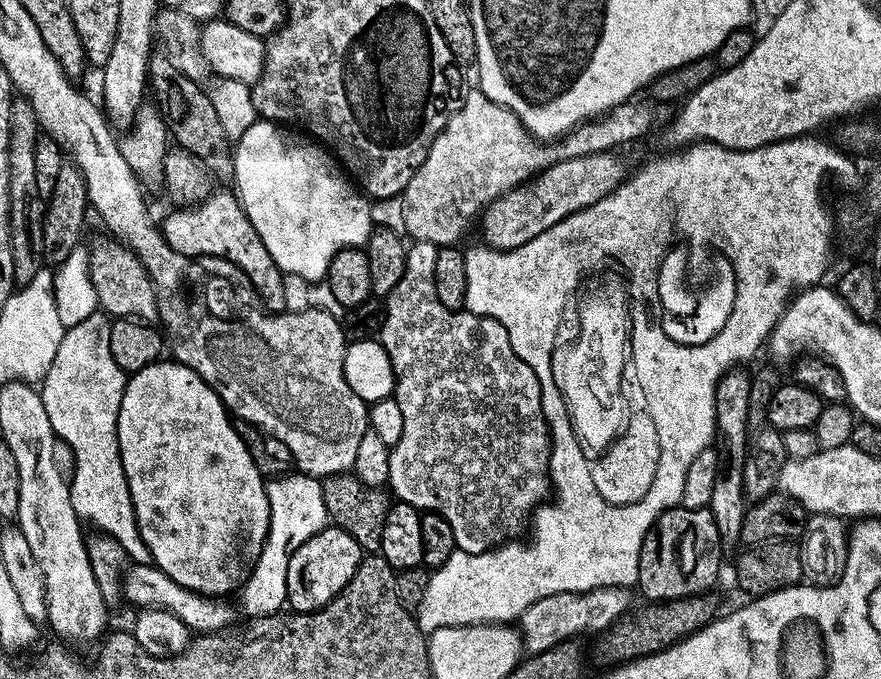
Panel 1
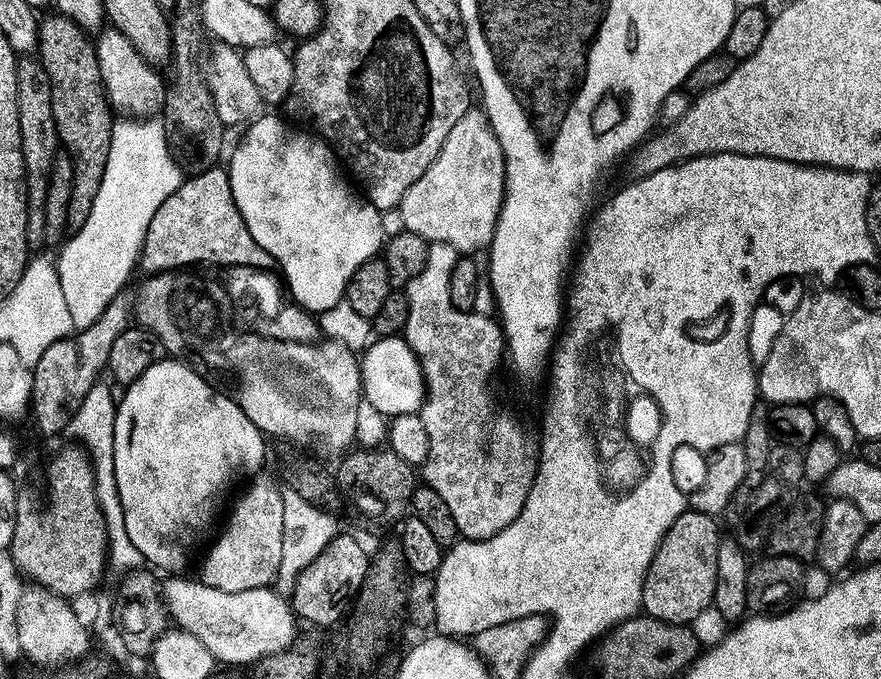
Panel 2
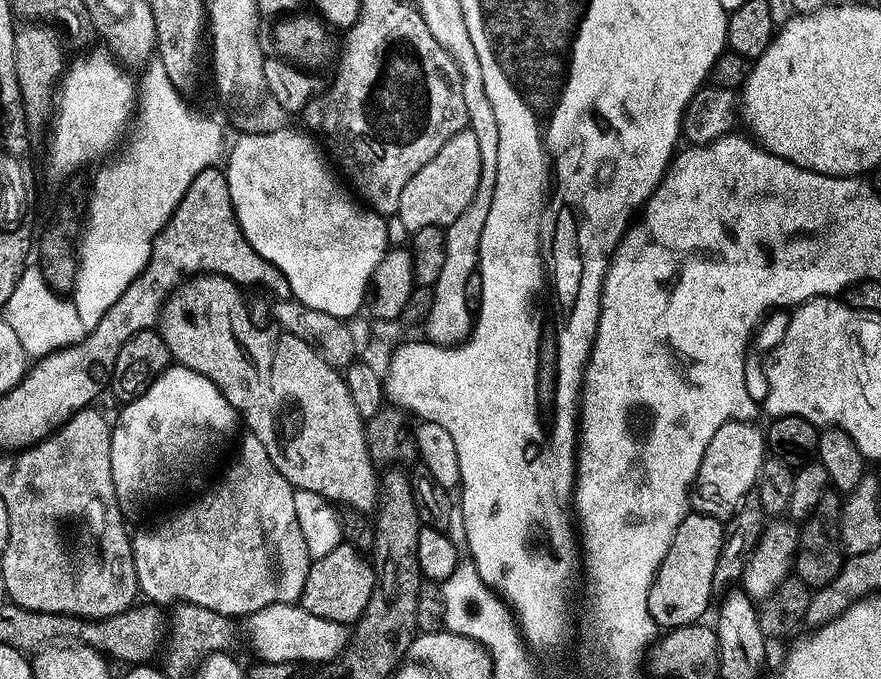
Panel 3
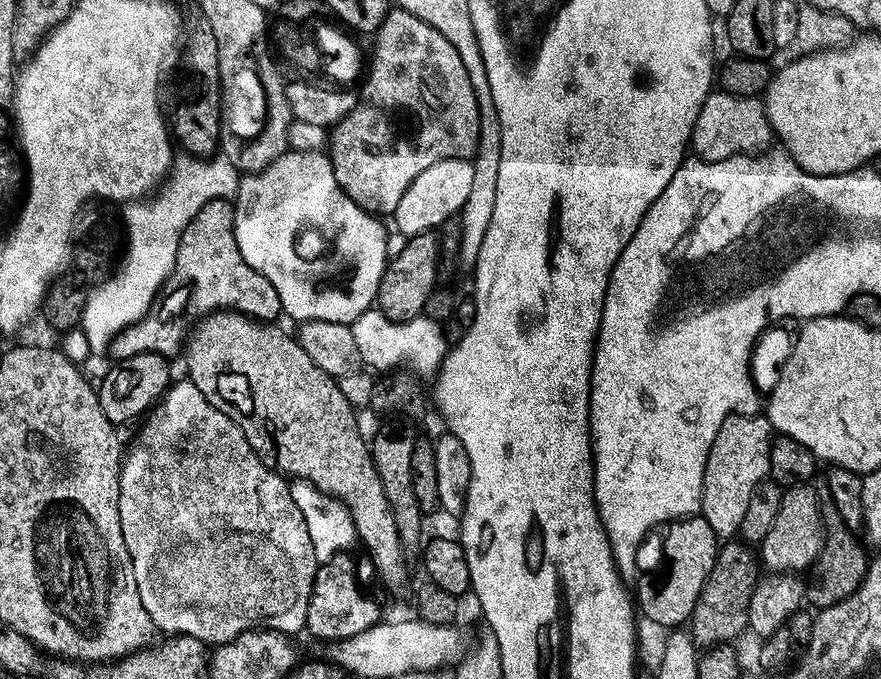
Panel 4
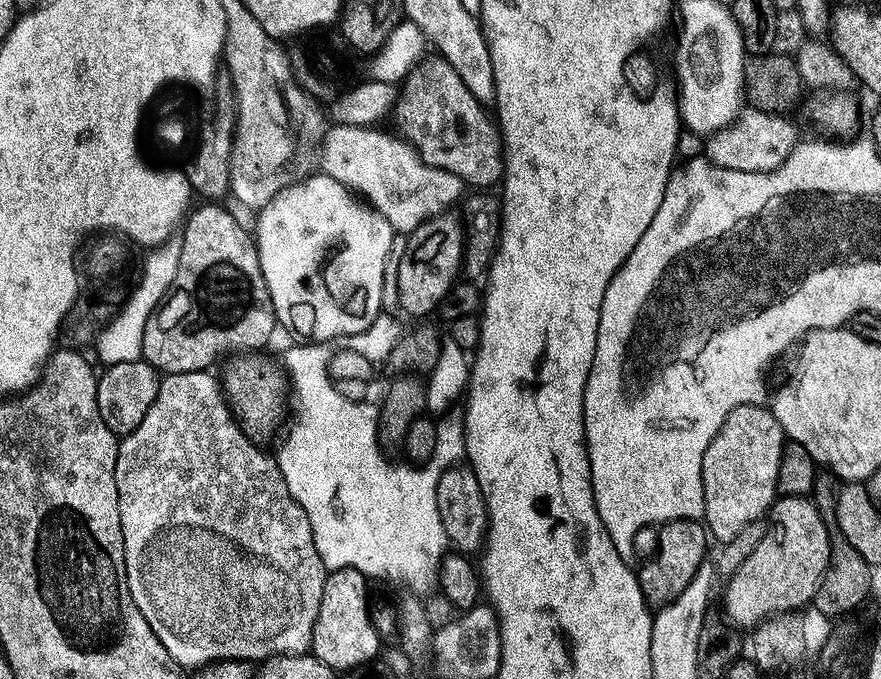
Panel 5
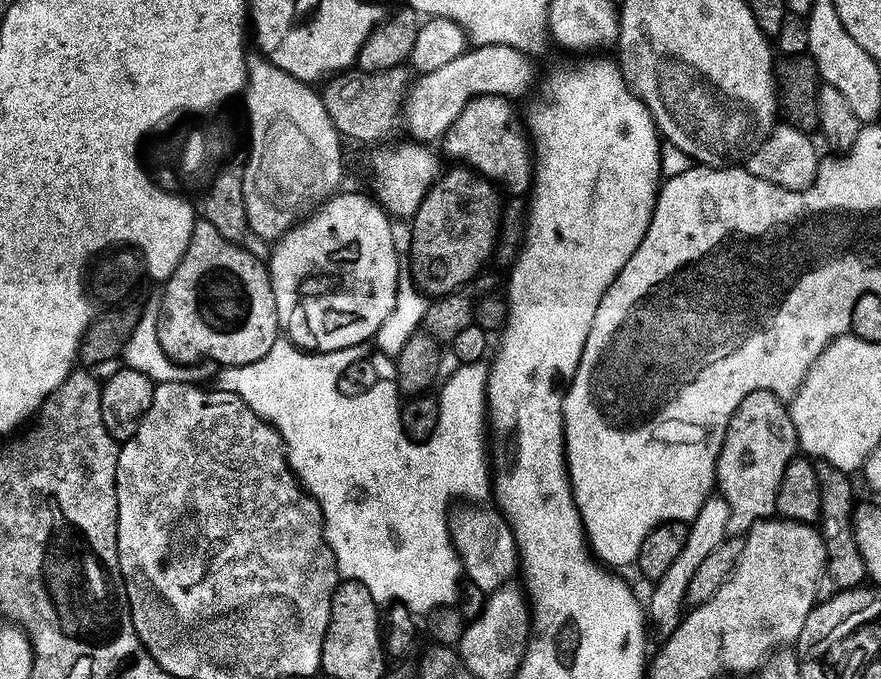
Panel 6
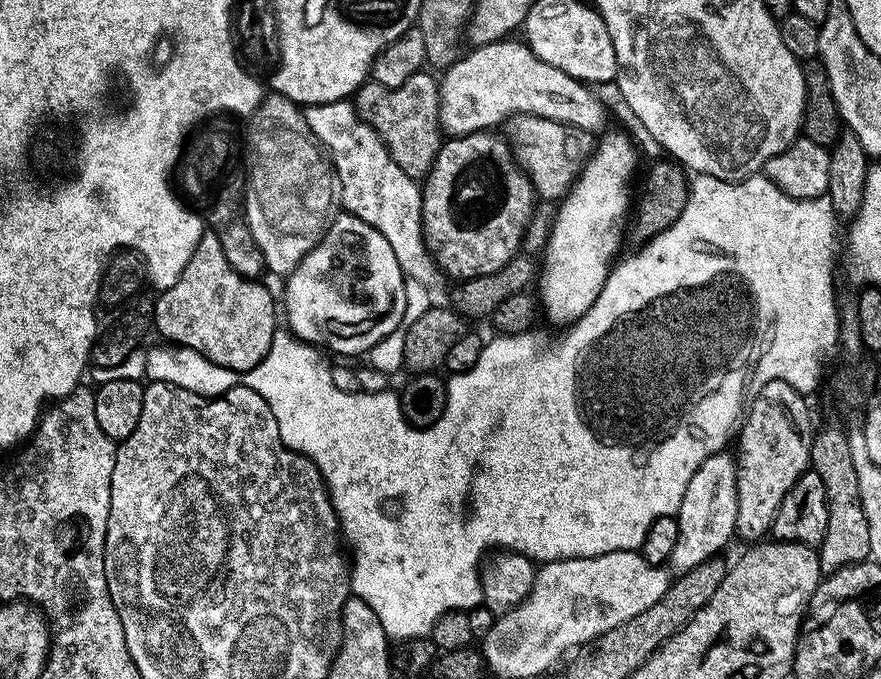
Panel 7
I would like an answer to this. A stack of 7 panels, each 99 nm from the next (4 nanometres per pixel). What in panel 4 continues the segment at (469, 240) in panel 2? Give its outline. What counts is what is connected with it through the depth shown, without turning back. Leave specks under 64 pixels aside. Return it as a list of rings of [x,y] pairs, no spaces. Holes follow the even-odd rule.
[[[443,159],[412,180],[402,201],[392,213],[395,229],[409,236],[433,231],[455,217],[470,196],[474,170],[469,159]]]

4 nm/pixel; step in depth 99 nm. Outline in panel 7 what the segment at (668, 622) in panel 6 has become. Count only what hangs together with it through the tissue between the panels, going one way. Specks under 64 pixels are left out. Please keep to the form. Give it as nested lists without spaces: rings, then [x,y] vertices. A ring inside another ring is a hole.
[[[731,451],[716,452],[690,478],[686,494],[682,494],[682,506],[676,511],[678,538],[674,550],[669,554],[667,563],[671,571],[683,574],[694,570],[702,562],[713,559],[716,552],[736,536],[738,518],[738,486],[736,485],[736,461]]]

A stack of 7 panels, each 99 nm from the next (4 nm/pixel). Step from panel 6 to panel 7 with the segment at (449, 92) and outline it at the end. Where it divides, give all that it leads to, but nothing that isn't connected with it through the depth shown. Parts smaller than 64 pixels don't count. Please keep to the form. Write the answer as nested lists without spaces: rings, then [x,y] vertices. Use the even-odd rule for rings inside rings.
[[[505,38],[503,40],[498,40],[496,42],[490,42],[486,45],[473,47],[470,50],[470,54],[465,53],[459,60],[451,65],[448,69],[443,71],[441,75],[439,86],[440,86],[440,110],[439,110],[439,120],[441,131],[447,137],[454,136],[468,136],[474,132],[487,131],[497,127],[496,124],[501,124],[507,121],[510,117],[514,115],[528,115],[536,116],[542,118],[550,118],[551,121],[558,121],[561,124],[567,124],[571,127],[579,128],[581,131],[586,131],[590,134],[597,133],[596,130],[600,129],[604,124],[604,106],[601,100],[593,93],[595,92],[589,85],[584,84],[581,80],[576,80],[574,77],[566,74],[565,71],[558,70],[556,66],[551,66],[550,63],[542,62],[536,54],[534,54],[528,45],[522,40],[516,38]]]

